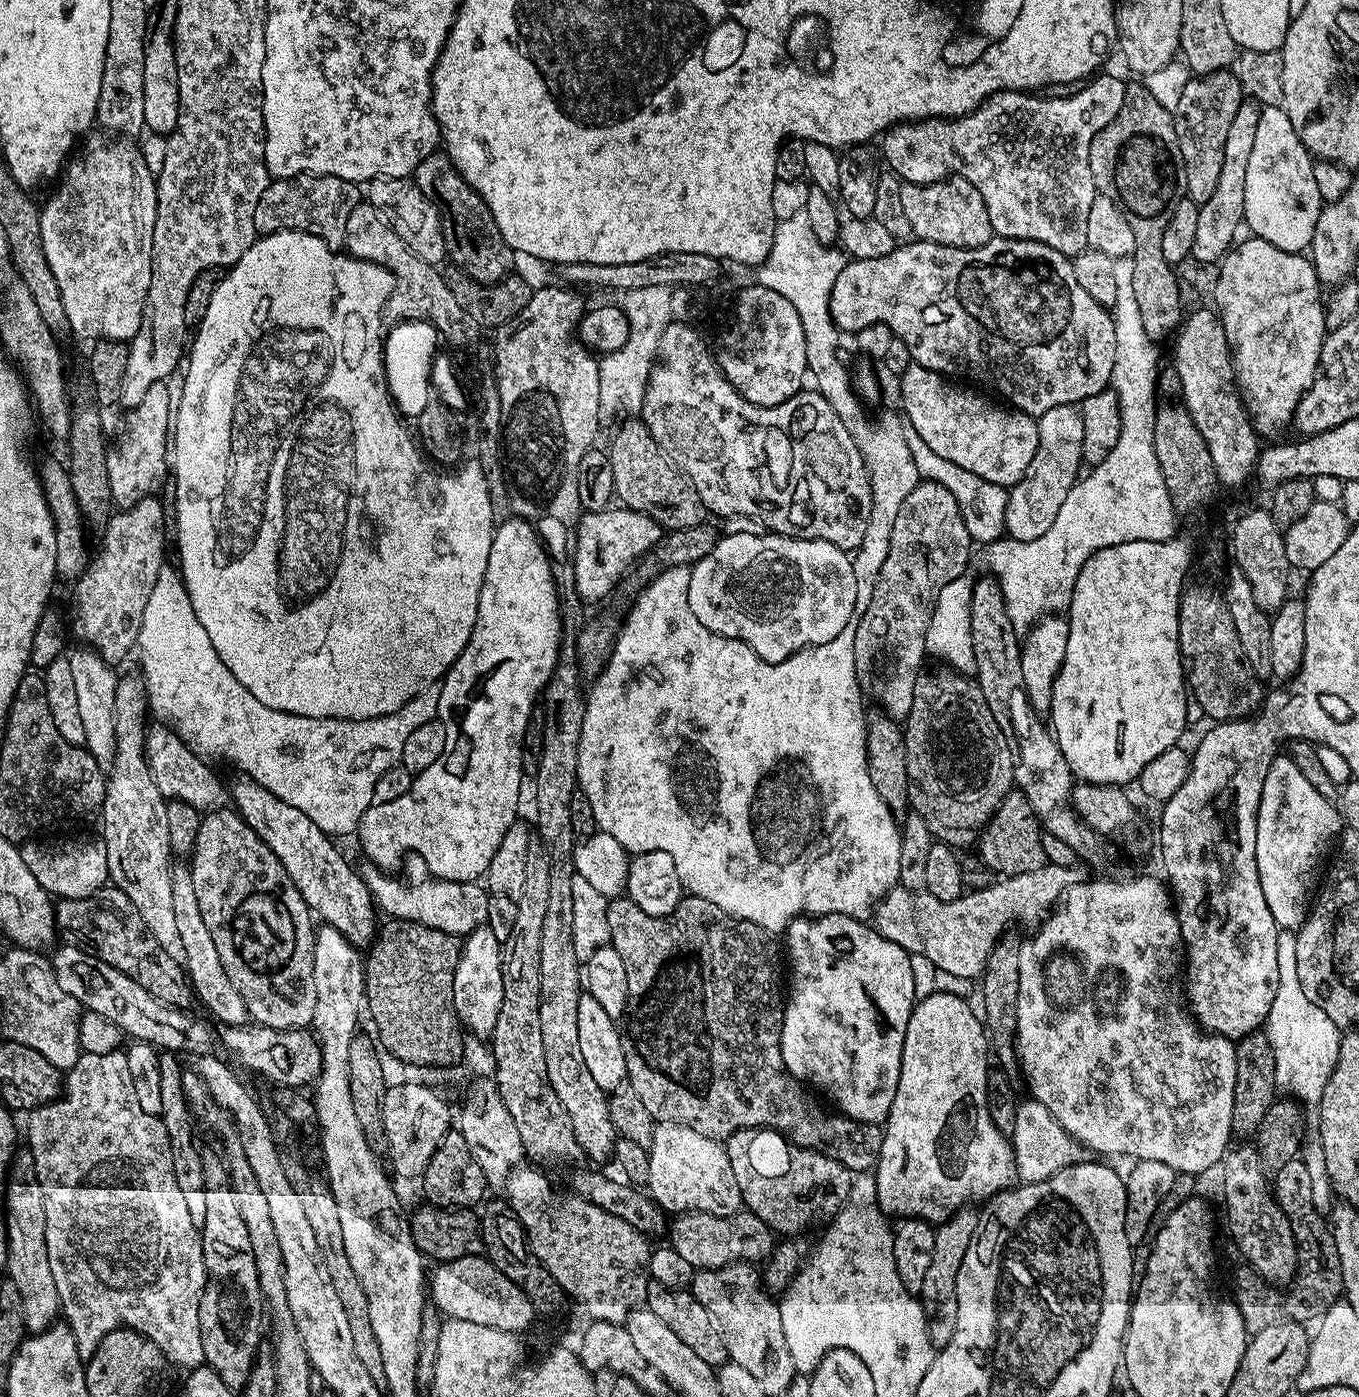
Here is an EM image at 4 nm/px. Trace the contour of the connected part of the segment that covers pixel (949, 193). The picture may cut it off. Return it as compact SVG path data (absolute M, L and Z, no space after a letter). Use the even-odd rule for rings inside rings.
M952 174L933 184L901 183L899 187L913 237L955 248L977 248L993 239L986 202L982 202L982 196L965 176Z

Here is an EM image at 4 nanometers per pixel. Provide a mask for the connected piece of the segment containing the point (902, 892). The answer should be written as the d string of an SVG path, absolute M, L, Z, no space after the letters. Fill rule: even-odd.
M1047 863L1038 870L1030 870L1030 874L997 879L997 884L980 888L977 892L969 891L954 902L942 902L928 892L911 892L897 886L875 905L874 927L913 957L925 956L934 967L960 980L975 981L984 975L990 950L994 950L1010 926L1016 926L1012 924L1025 924L1028 930L1043 924L1064 893L1072 885L1081 883L1085 876L1080 866L1067 868Z

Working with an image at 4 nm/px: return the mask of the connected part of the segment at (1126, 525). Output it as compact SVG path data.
M1114 268L1114 283L1118 285L1114 309L1116 353L1110 388L1116 393L1120 407L1118 443L1110 454L1106 454L1102 463L1089 471L1092 473L1088 477L1085 475L1077 479L1070 494L1066 494L1066 502L1062 502L1062 510L1058 510L1058 518L1054 518L1054 526L1050 526L1042 538L1034 538L1034 542L1011 538L997 540L1005 535L1009 489L986 482L962 466L940 458L913 427L905 423L906 442L921 479L934 481L950 490L962 511L966 530L969 530L975 543L993 542L984 548L984 564L988 567L985 569L999 579L1010 622L1020 634L1027 633L1041 616L1060 614L1067 609L1082 566L1098 550L1118 546L1122 542L1162 542L1177 535L1178 514L1172 509L1170 494L1162 482L1158 458L1154 458L1158 373L1162 368L1160 352L1156 349L1159 347L1142 326L1142 314L1138 314L1134 288L1124 288L1120 268Z

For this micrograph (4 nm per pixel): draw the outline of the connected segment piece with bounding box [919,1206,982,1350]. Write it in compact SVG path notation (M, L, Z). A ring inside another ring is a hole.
M969 1206L960 1209L955 1216L943 1221L936 1228L934 1250L930 1254L930 1267L928 1267L926 1278L922 1282L922 1290L919 1293L927 1311L930 1313L928 1337L933 1349L939 1350L946 1347L950 1338L956 1332L958 1270L962 1270L962 1258L966 1258L966 1250L970 1250L972 1241L976 1238L976 1233L980 1231L981 1219L981 1213L975 1207Z

